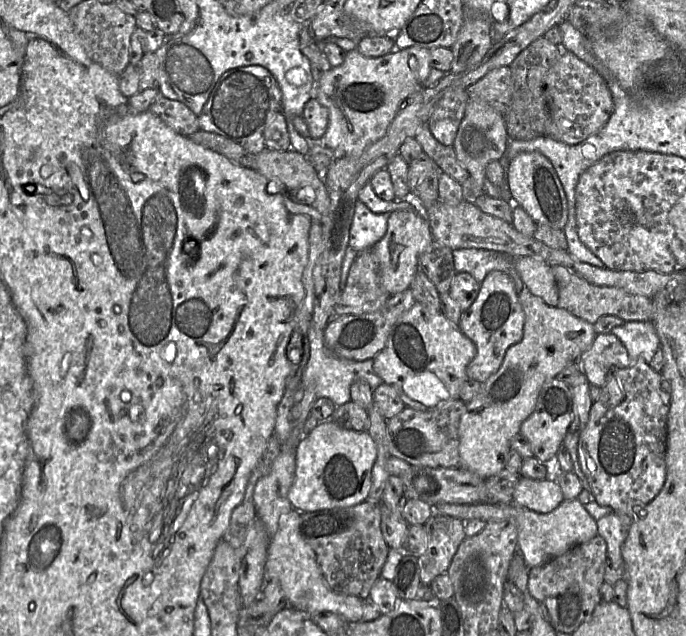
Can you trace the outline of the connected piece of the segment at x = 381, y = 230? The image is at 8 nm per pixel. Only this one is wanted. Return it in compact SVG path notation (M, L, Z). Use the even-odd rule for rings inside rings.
M356 201L349 241L341 267L340 289L344 289L350 267L359 253L372 249L387 231L389 213L375 214L364 203Z

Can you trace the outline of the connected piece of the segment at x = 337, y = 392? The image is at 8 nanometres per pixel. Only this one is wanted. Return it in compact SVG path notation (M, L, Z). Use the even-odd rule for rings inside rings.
M313 323L310 324L307 339L310 346L309 361L303 371L301 387L314 389L316 398L328 398L336 407L351 401L350 386L357 380L368 383L372 390L384 383L373 370L373 359L364 361L353 361L335 356L324 344L324 330L317 328Z

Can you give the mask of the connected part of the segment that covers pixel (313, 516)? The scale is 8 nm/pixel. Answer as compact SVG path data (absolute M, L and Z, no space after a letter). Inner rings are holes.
M368 501L351 507L304 512L300 515L300 535L314 551L321 574L335 593L368 599L389 551L381 533L380 521L380 505Z

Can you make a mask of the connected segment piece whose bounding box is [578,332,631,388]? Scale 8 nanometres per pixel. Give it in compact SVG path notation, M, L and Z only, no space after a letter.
M611 332L596 334L591 346L584 351L578 363L590 385L602 387L613 368L630 366L631 359L622 342Z

